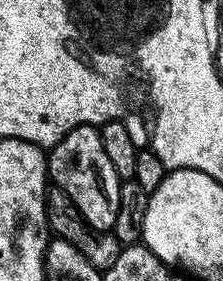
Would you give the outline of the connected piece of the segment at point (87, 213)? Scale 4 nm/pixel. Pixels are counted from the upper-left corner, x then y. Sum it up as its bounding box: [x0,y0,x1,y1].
[47,126,121,231]

